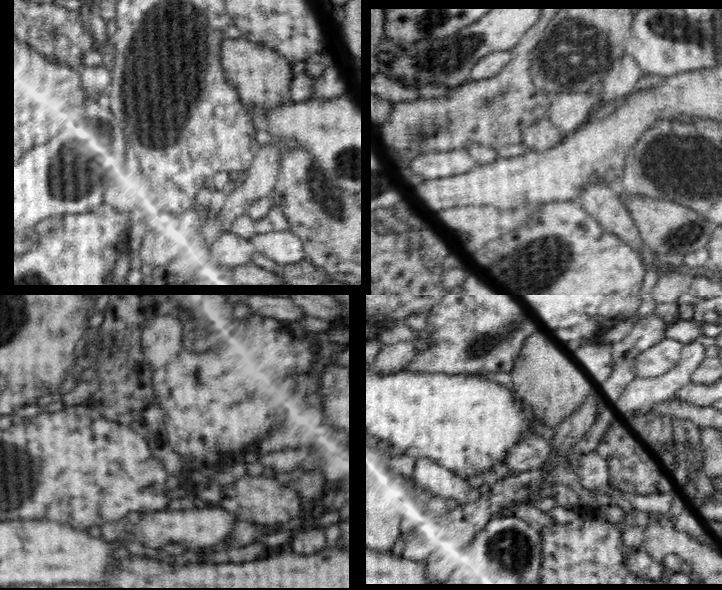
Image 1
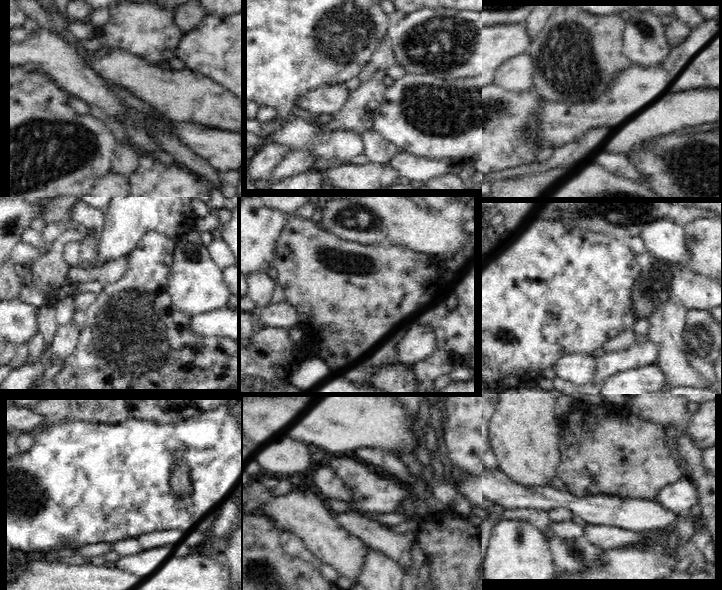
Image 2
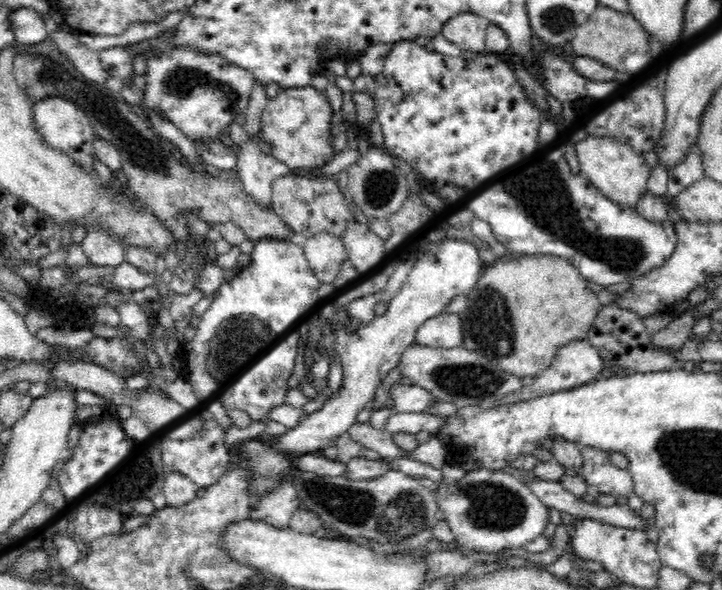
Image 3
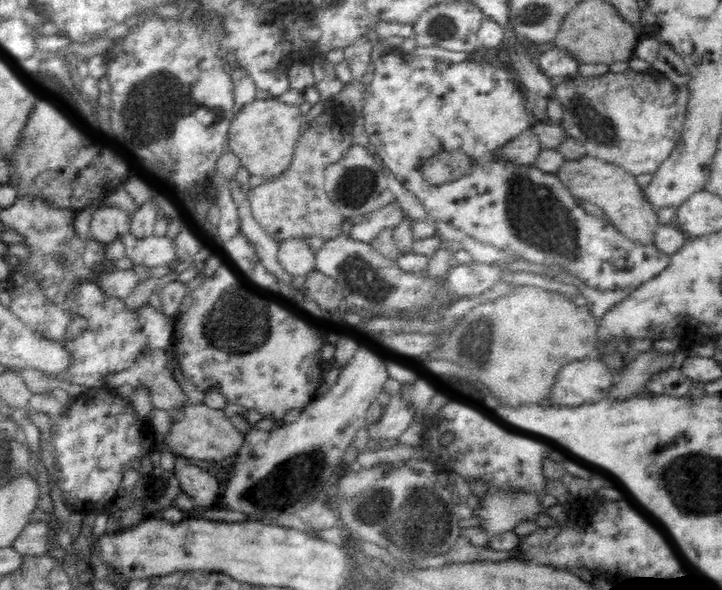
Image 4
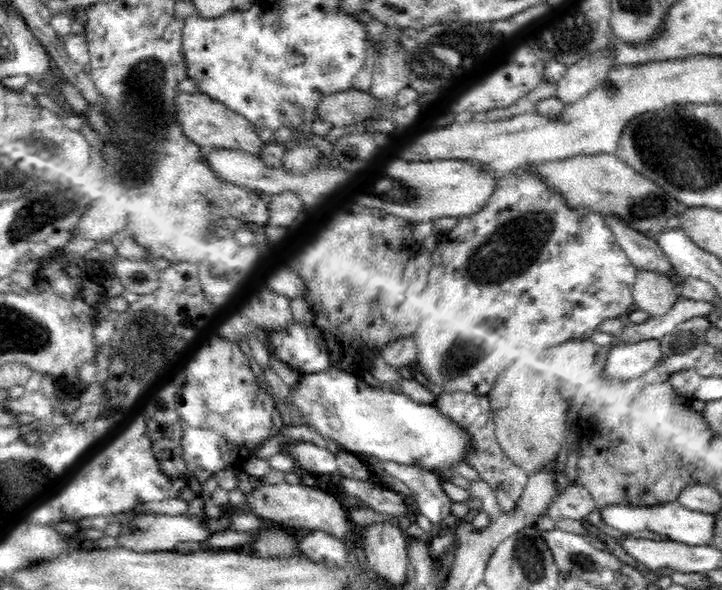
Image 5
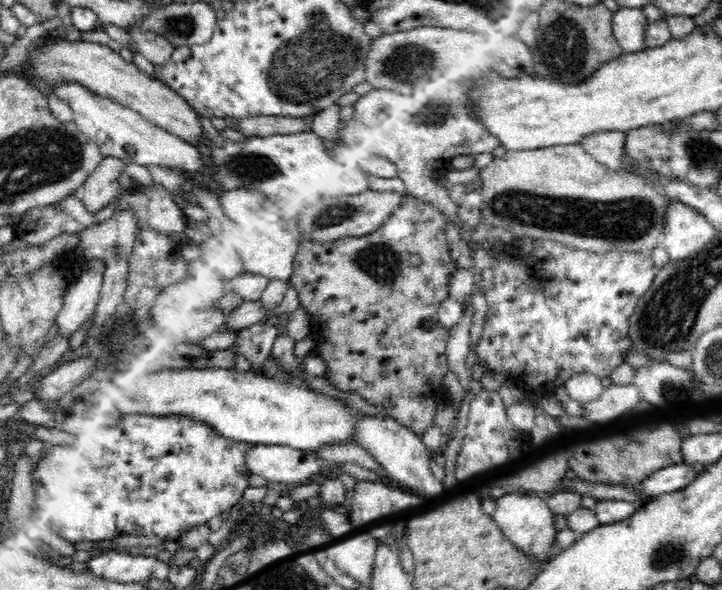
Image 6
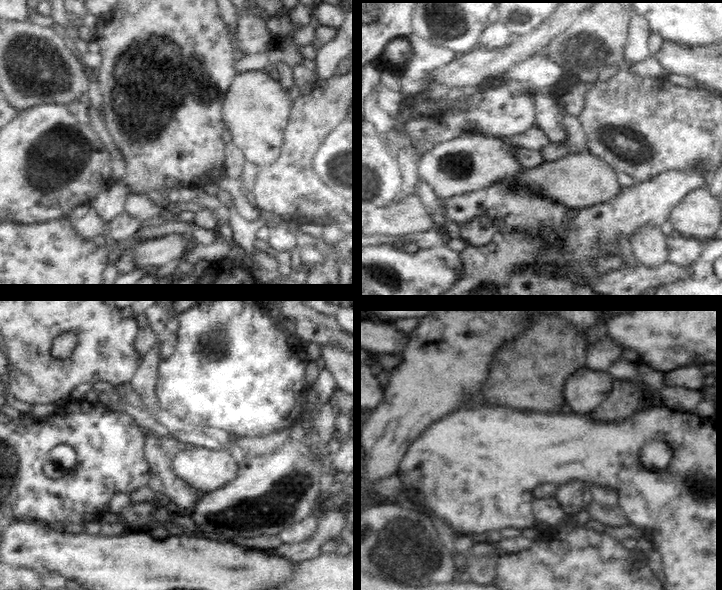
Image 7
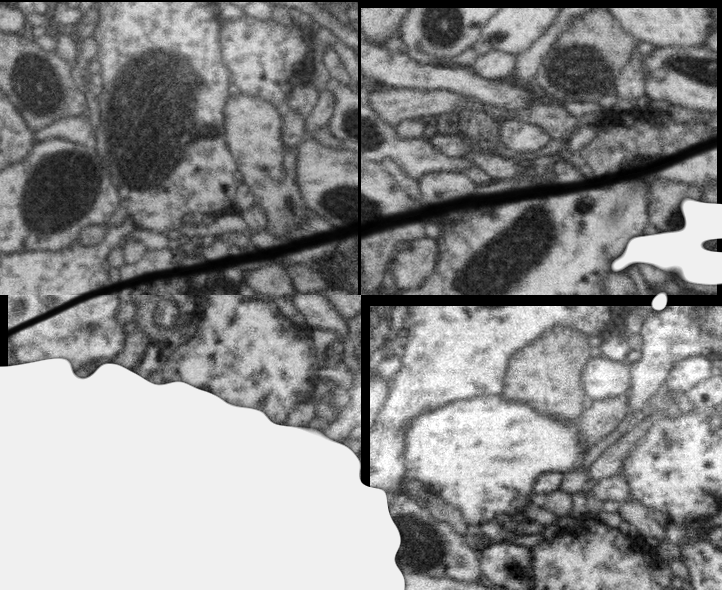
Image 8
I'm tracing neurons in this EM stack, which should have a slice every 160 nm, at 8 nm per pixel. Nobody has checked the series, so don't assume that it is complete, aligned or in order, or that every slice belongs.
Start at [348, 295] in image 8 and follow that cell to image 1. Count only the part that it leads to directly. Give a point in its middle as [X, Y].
[316, 304]

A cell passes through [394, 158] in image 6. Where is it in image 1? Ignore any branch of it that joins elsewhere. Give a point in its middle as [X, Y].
[497, 111]

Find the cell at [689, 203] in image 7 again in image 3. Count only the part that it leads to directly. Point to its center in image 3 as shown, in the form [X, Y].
[708, 201]

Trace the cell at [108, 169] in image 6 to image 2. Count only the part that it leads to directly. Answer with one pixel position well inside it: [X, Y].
[110, 192]

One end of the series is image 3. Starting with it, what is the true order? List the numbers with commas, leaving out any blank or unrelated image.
3, 4, 7, 8, 1, 5, 2, 6

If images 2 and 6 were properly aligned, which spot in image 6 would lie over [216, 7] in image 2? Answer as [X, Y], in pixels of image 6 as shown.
[191, 24]

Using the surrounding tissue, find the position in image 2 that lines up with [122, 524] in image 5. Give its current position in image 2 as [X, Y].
[143, 545]

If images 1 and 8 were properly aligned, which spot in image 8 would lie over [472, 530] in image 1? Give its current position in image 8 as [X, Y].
[485, 557]

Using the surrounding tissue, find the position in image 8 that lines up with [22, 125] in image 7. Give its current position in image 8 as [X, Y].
[31, 150]

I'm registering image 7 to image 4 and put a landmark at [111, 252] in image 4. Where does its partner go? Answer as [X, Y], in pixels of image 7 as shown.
[90, 255]

